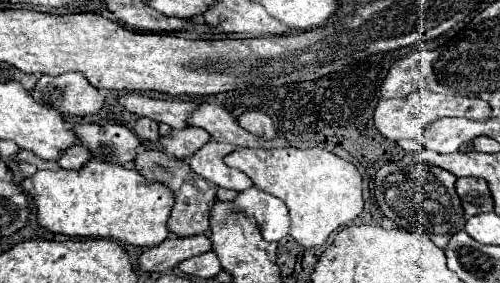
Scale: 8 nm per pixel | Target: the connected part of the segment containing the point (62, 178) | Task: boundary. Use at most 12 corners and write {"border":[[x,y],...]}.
{"border":[[119,164],[23,180],[57,234],[149,248],[173,194]]}

